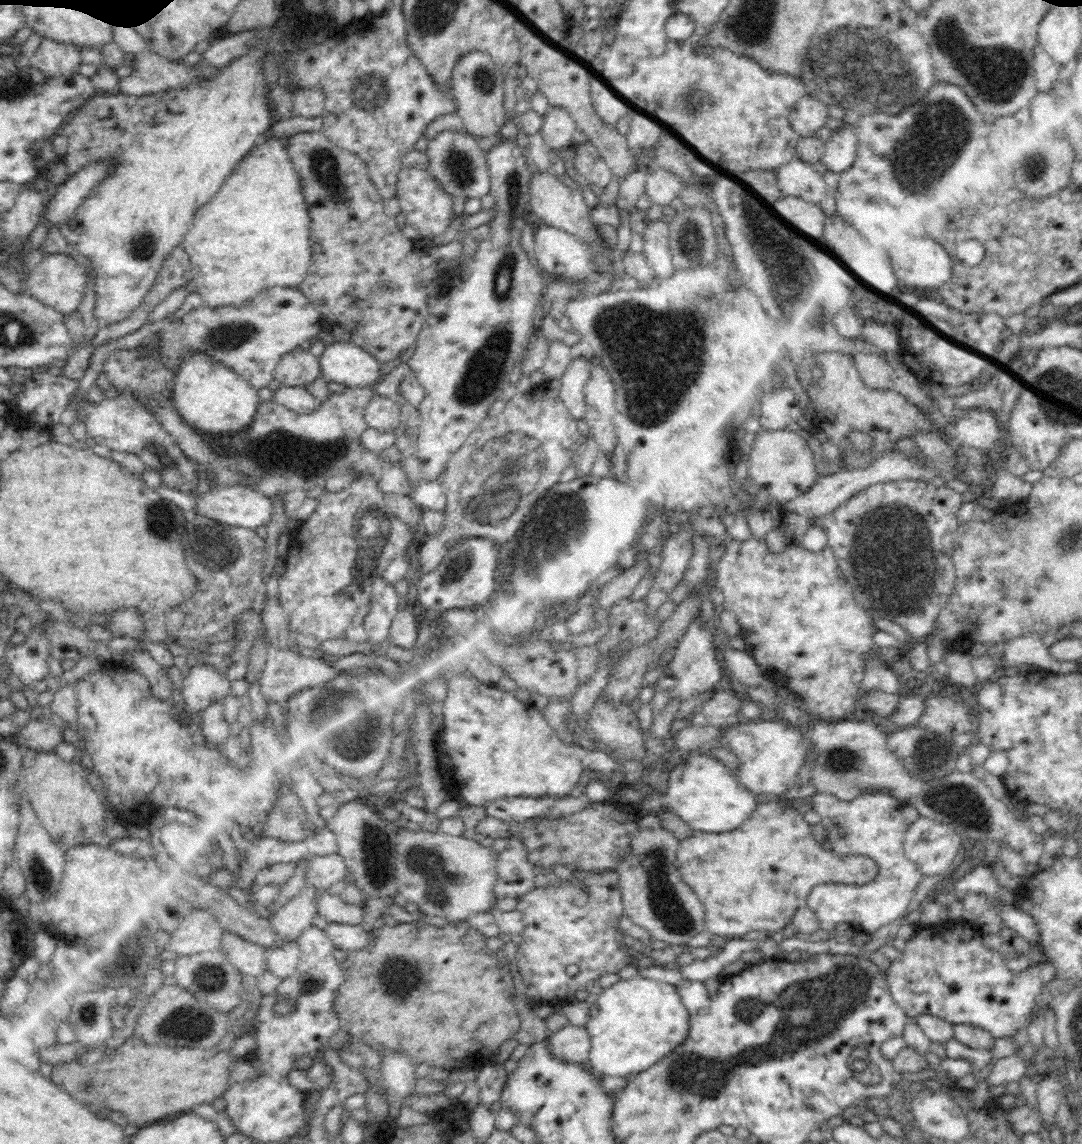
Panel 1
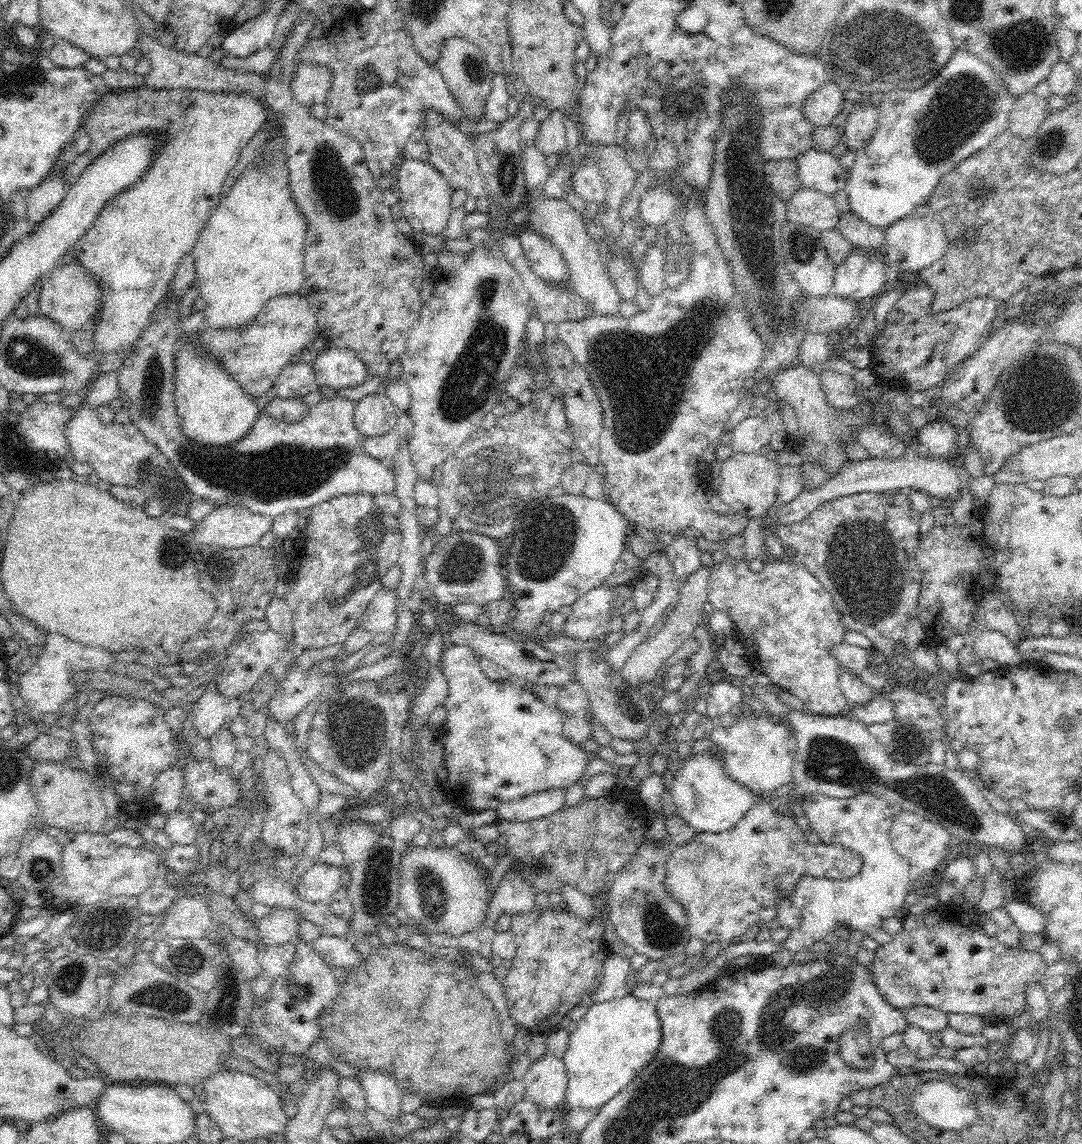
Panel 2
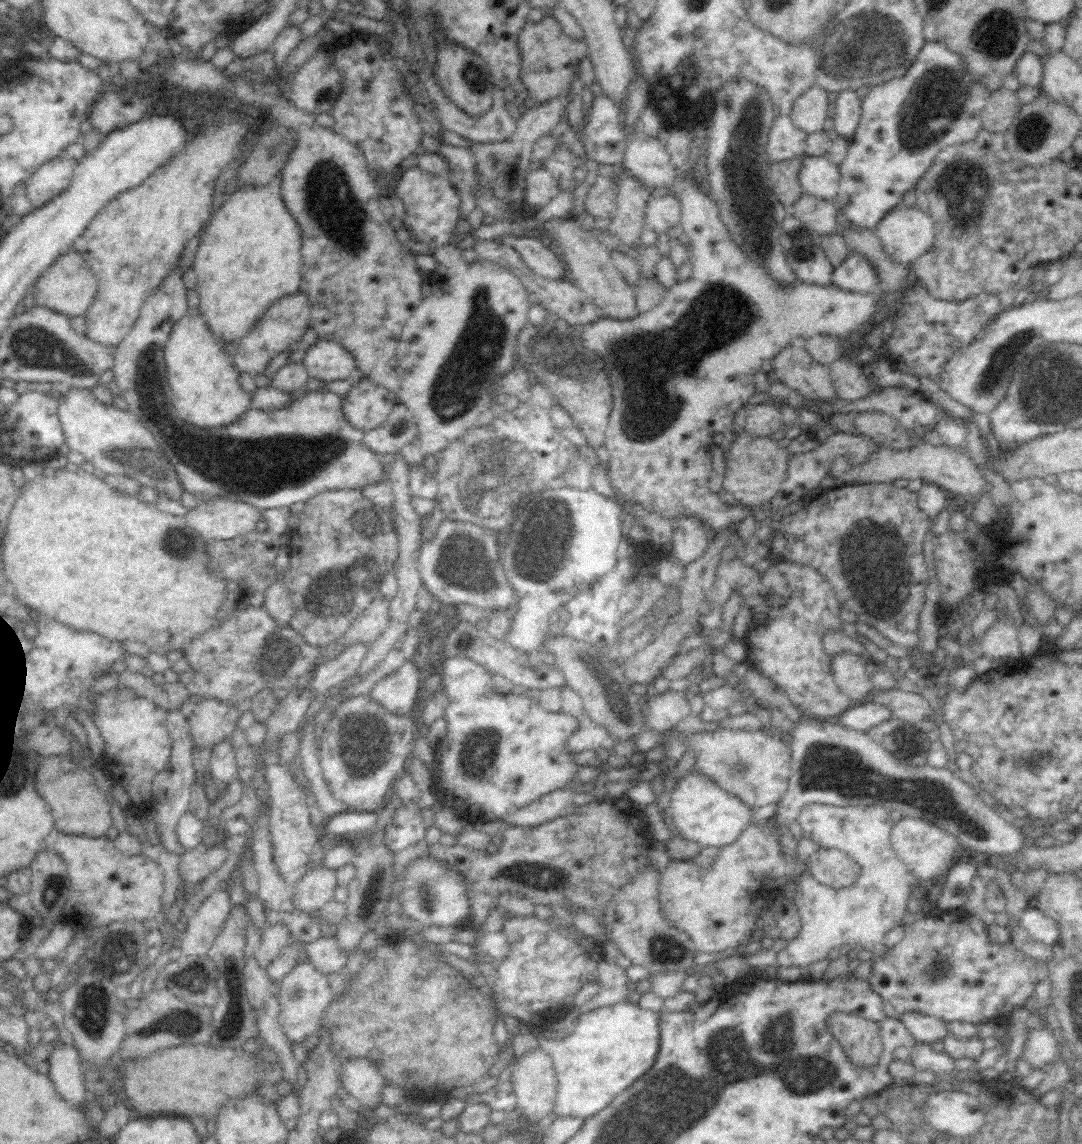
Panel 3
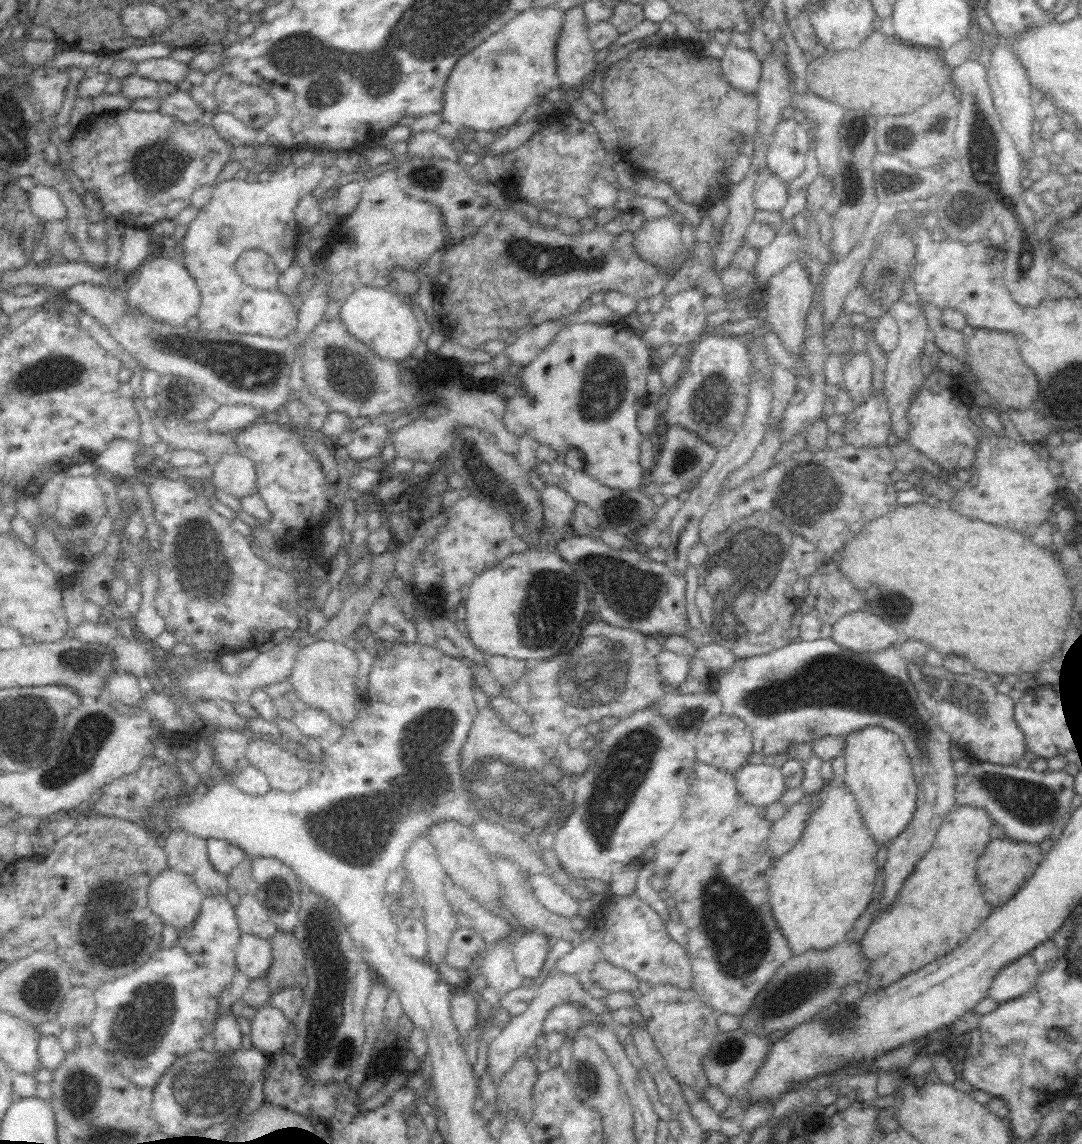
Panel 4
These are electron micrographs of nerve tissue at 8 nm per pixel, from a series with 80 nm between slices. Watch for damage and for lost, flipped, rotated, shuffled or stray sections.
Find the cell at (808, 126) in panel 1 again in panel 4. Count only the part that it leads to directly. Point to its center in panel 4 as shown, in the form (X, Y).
(268, 1028)

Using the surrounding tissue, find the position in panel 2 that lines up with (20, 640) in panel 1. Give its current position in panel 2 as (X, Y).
(33, 671)

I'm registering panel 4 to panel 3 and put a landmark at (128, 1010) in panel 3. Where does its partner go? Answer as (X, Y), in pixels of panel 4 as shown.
(948, 154)

